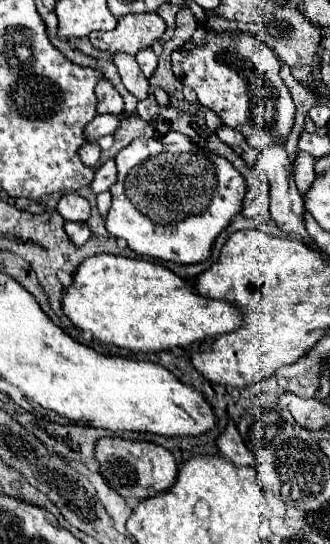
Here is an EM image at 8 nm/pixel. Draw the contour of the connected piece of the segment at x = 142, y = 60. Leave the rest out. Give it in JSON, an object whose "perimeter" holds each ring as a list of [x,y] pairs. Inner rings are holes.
{"perimeter":[[[149,47],[149,49],[145,49],[145,51],[139,51],[139,53],[135,55],[135,59],[137,59],[141,71],[143,71],[147,77],[151,77],[153,71],[155,71],[155,67],[157,67],[157,57],[155,57],[153,49]]]}

